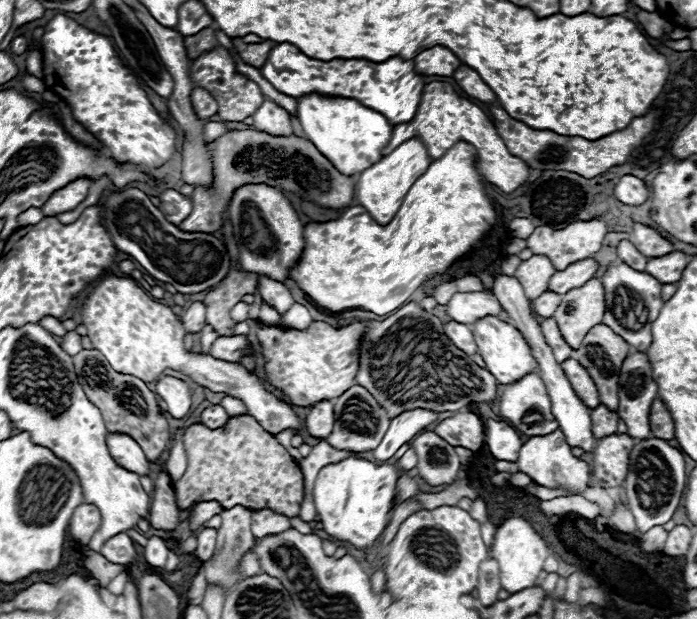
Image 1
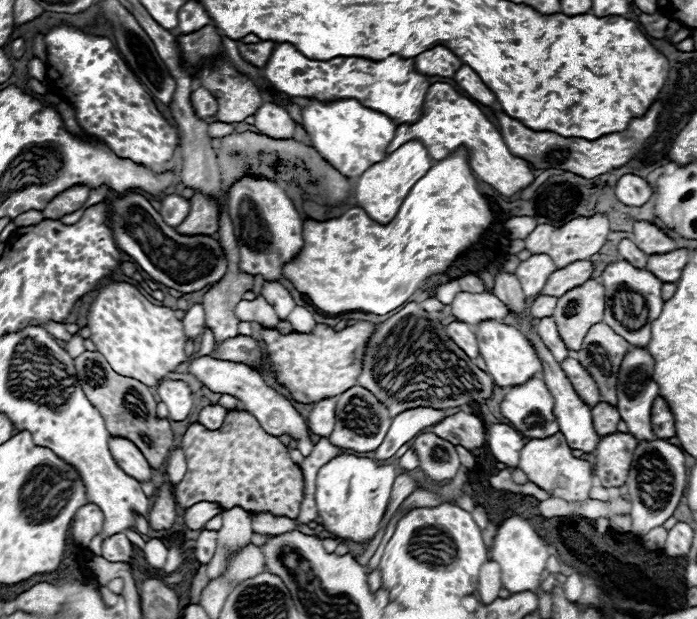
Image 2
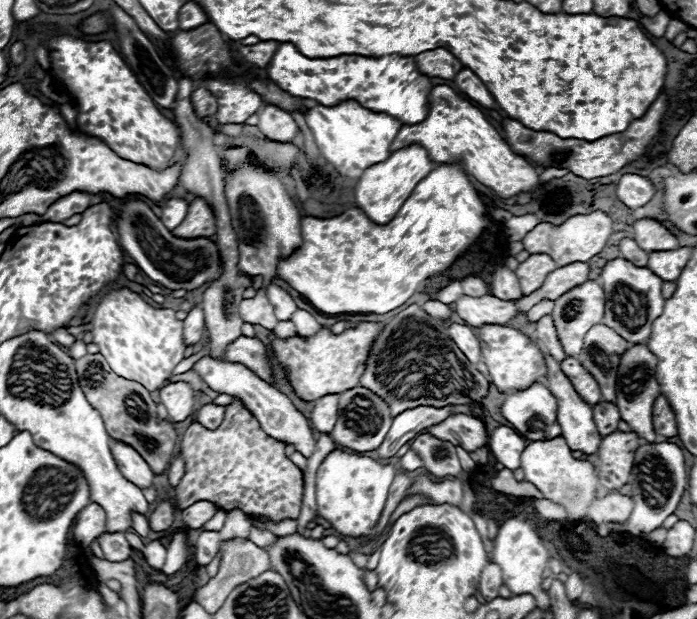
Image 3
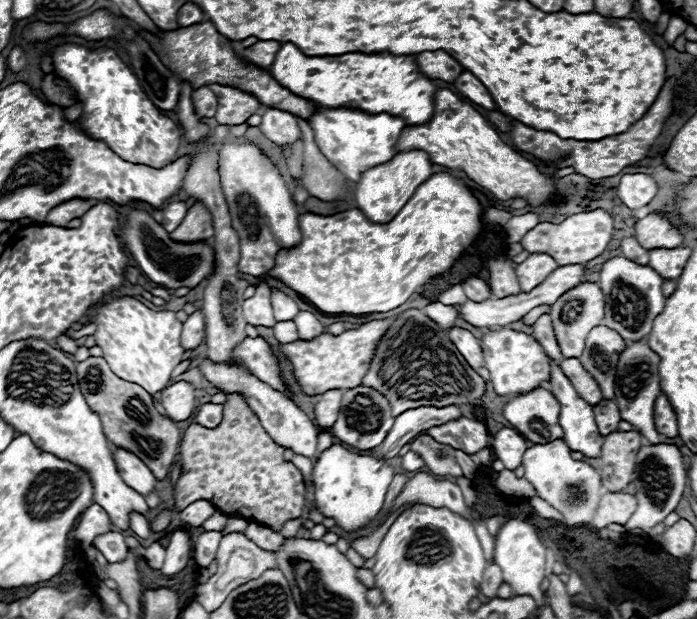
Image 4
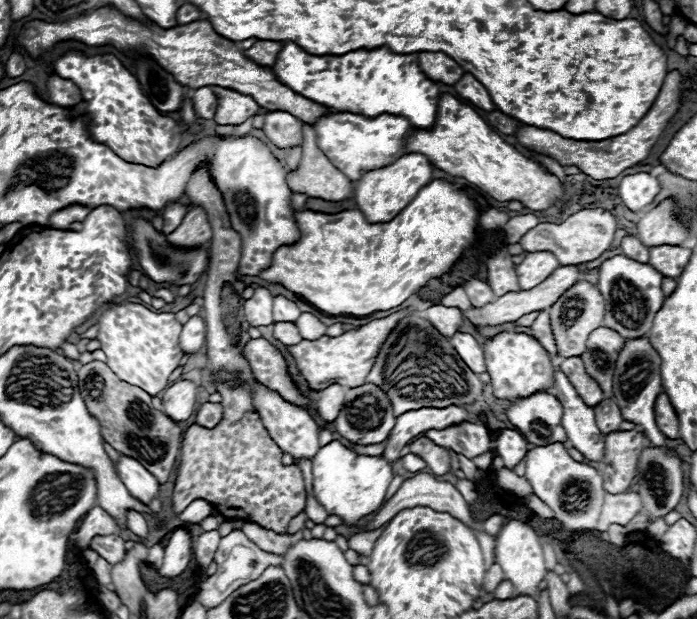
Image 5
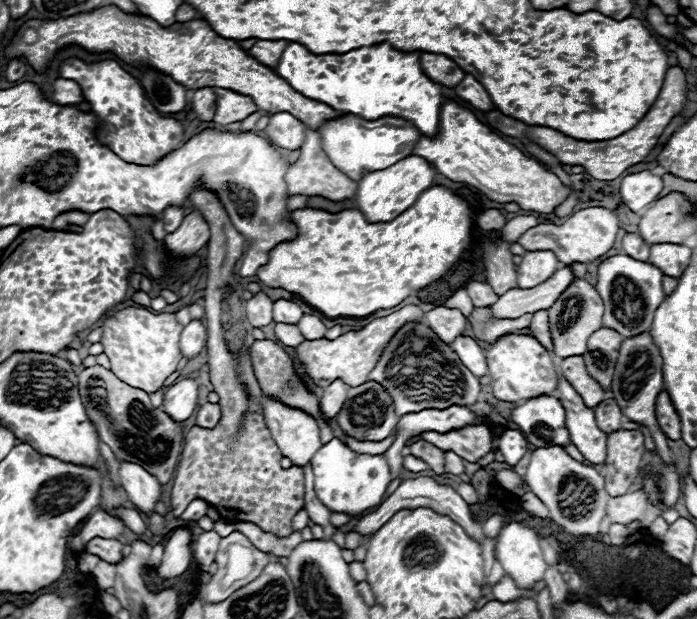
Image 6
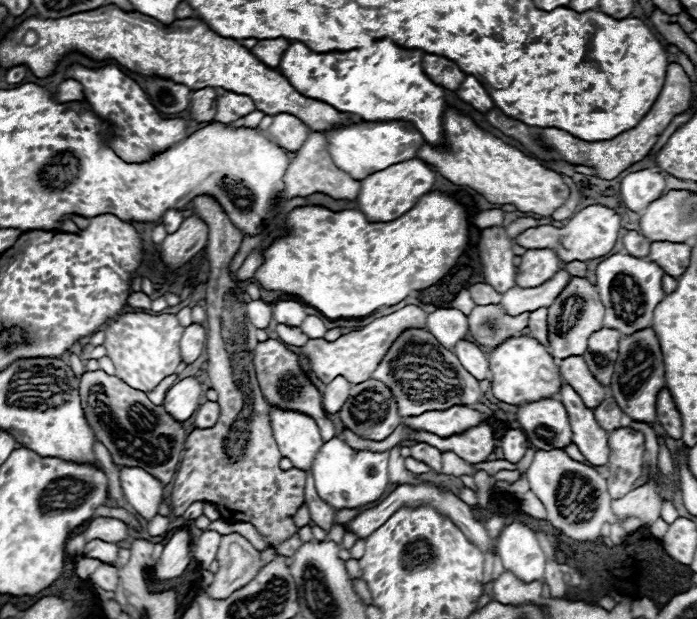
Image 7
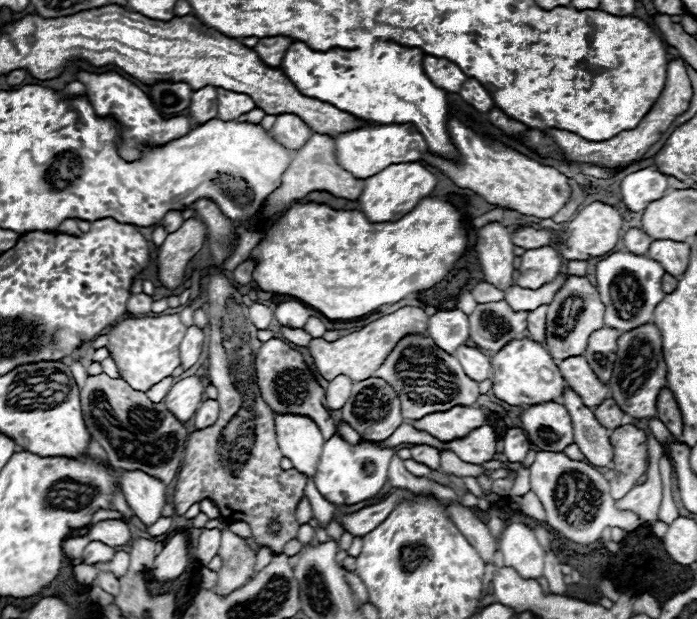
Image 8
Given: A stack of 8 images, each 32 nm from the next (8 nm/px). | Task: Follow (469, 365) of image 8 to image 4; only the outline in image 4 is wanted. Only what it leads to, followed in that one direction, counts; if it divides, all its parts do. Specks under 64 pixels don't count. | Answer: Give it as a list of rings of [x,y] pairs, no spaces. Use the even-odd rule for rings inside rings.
[[[454,328],[450,332],[450,340],[452,344],[458,348],[458,352],[464,356],[464,360],[478,372],[484,366],[484,354],[482,354],[482,346],[478,342],[478,338],[462,328]]]

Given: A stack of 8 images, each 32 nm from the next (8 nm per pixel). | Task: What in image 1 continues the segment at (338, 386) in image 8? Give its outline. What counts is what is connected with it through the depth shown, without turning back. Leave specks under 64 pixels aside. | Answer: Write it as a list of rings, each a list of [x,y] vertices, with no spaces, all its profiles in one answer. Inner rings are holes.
[[[322,400],[312,406],[304,420],[306,432],[316,438],[326,438],[334,428],[334,400]]]

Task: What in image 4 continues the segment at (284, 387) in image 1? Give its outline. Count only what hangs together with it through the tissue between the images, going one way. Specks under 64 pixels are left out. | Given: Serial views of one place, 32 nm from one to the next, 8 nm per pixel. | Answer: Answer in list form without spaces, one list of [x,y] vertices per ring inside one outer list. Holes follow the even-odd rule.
[[[392,316],[386,320],[372,320],[372,322],[360,324],[356,330],[346,330],[340,336],[332,336],[324,332],[314,340],[298,340],[292,344],[282,344],[280,352],[284,358],[292,362],[296,382],[300,390],[306,392],[308,396],[322,394],[330,388],[354,388],[362,384],[362,378],[366,376],[370,368],[378,342],[388,332],[388,328],[394,324],[396,318],[398,316]]]

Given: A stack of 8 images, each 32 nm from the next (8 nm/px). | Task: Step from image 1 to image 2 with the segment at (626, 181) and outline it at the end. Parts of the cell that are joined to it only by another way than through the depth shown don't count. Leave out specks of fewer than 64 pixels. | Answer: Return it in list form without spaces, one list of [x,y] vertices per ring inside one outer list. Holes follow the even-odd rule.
[[[624,174],[616,184],[616,198],[632,208],[646,204],[652,194],[654,194],[652,186],[636,174]]]

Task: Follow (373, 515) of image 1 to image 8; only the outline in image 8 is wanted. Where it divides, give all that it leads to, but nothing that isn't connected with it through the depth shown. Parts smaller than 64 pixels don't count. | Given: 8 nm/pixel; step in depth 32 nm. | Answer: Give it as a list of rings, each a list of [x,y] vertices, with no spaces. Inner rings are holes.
[[[334,434],[330,440],[324,442],[316,474],[316,486],[320,494],[332,504],[352,506],[376,498],[388,480],[388,464],[394,452],[396,448],[378,448],[374,442],[366,440],[360,444],[348,444],[344,438]]]

